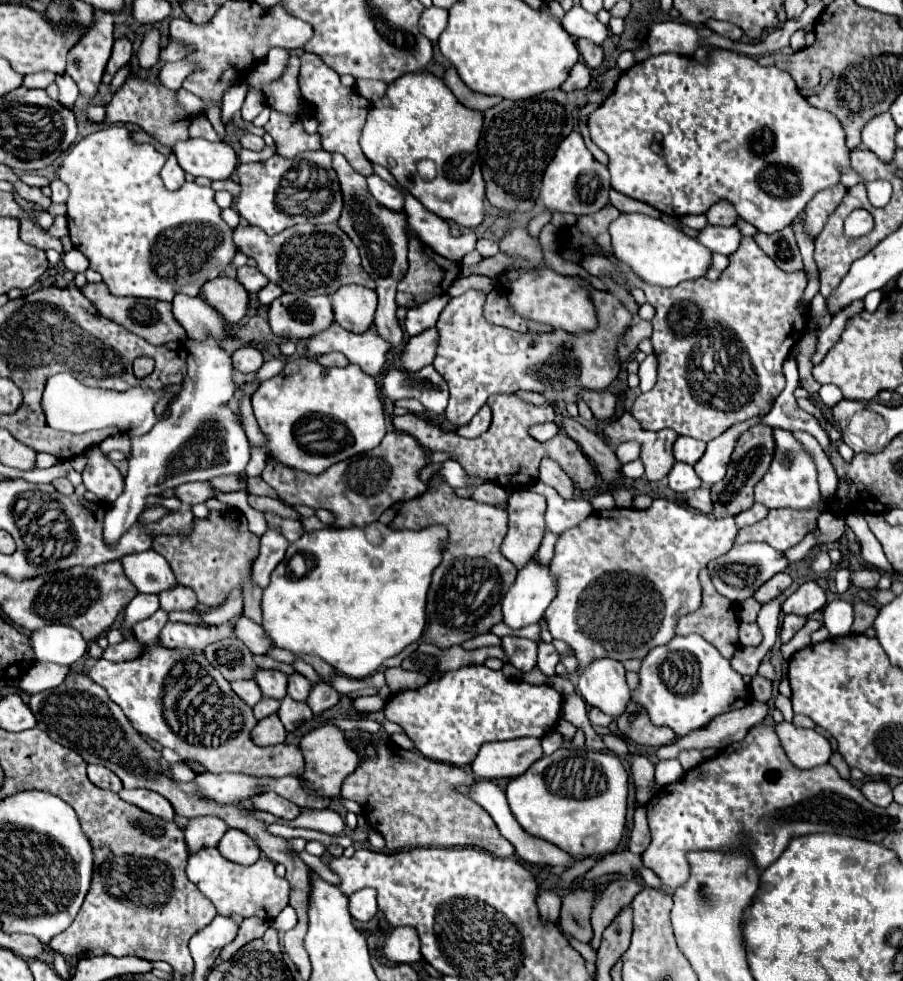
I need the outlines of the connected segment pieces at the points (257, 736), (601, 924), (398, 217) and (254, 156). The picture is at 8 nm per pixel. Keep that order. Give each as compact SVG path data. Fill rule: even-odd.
M272 714L272 716L260 720L260 722L254 726L250 738L252 738L252 742L254 742L256 746L282 744L282 742L286 740L286 730L284 730L280 718L278 718L276 714Z
M614 880L610 882L598 904L594 906L594 912L592 912L592 928L594 928L594 938L590 942L592 950L598 950L600 946L600 940L602 940L602 932L604 928L626 908L632 904L634 896L638 892L644 890L644 884L636 882L636 880Z
M332 154L332 156L334 156L332 160L334 168L338 170L342 194L344 194L344 210L342 210L338 226L342 226L342 230L350 236L350 240L360 248L362 268L376 282L378 310L376 310L374 324L380 330L380 336L388 338L388 342L392 342L394 348L400 348L404 332L396 318L396 308L398 308L396 286L408 270L408 258L406 258L408 256L408 234L404 234L404 212L388 214L388 210L380 210L380 206L376 206L376 200L368 194L366 178L358 174L356 170L352 170L352 166L348 164L344 156L340 154Z
M270 148L262 150L262 152L250 152L250 150L242 150L240 152L240 162L260 162L264 158L270 156Z

